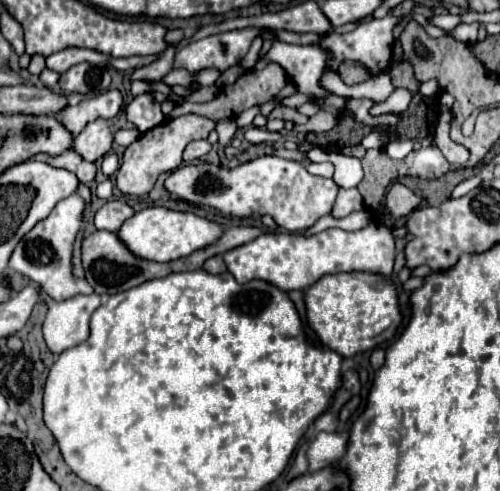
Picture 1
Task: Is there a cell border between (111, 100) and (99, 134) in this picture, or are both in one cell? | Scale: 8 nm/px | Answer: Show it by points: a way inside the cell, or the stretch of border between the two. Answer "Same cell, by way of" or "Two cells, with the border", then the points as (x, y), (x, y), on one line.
Two cells, with the border (74, 137), (89, 122), (94, 122), (99, 118), (104, 118), (111, 122)

